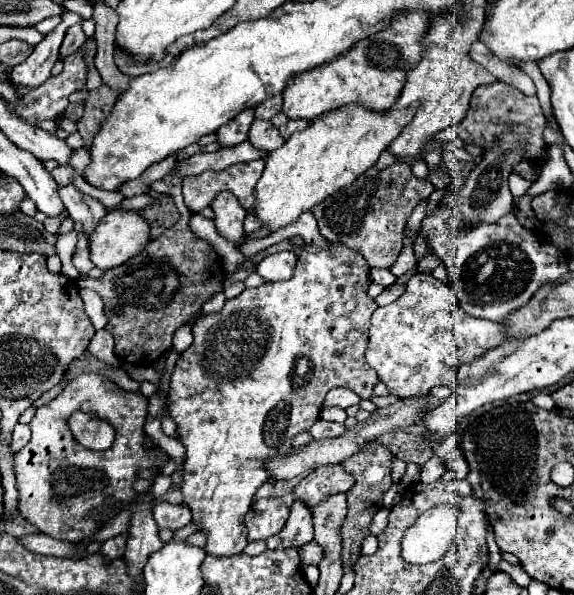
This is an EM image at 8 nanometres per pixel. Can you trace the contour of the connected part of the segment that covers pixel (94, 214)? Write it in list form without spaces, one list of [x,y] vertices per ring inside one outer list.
[[[73,184],[61,186],[59,196],[61,196],[65,208],[69,210],[69,216],[73,218],[75,224],[81,226],[85,236],[91,236],[93,230],[97,228],[99,220],[107,214],[107,208],[101,202],[97,202],[95,198],[79,192]]]

